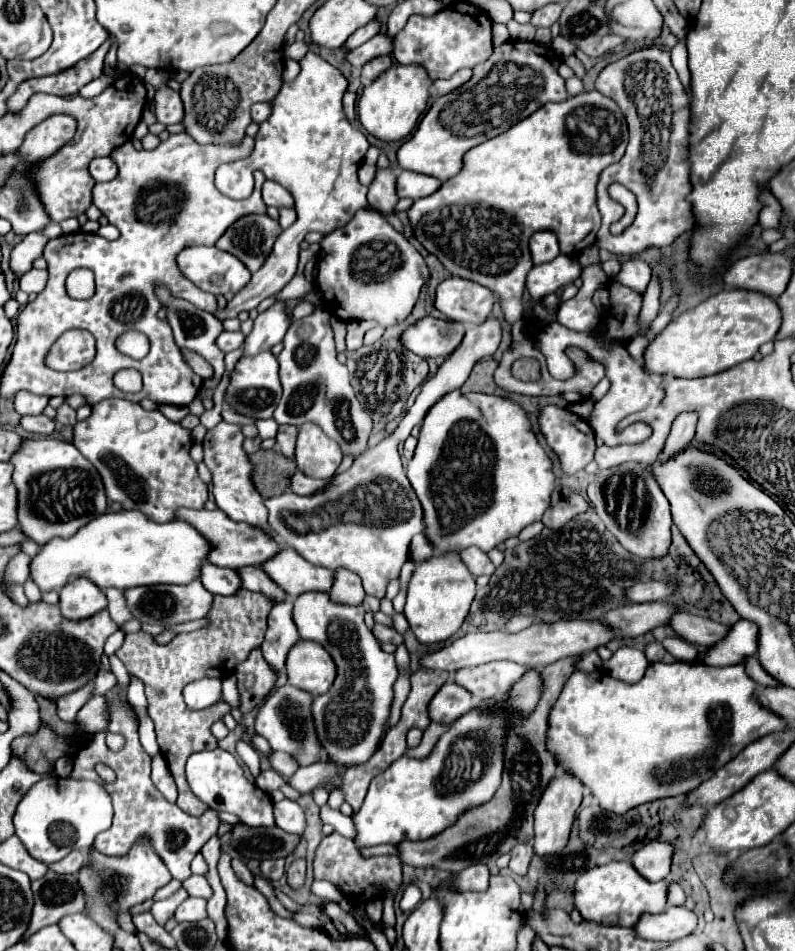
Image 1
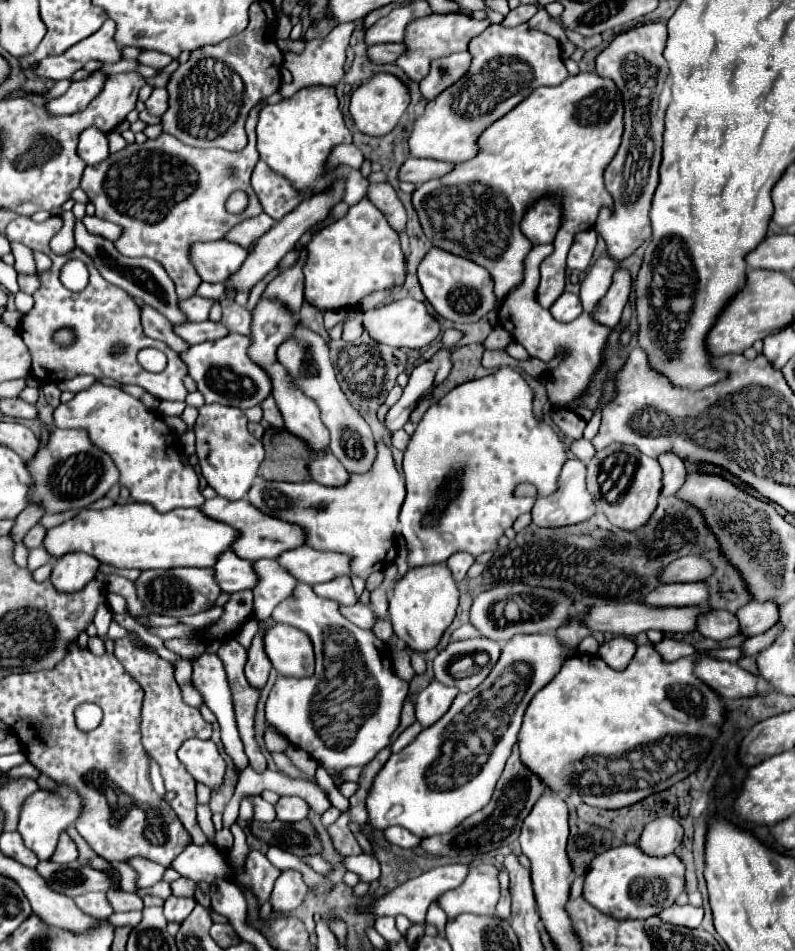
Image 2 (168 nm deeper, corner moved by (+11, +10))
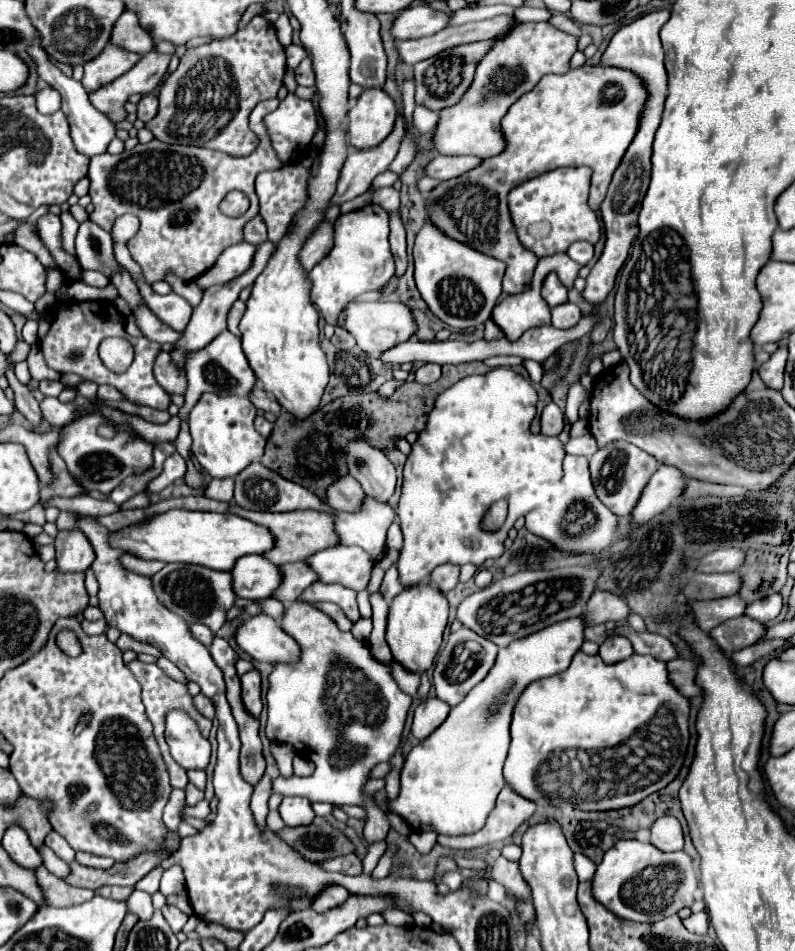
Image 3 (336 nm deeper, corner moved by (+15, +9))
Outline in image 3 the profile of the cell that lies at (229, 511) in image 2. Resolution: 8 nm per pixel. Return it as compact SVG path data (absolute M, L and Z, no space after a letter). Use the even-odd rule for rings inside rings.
M230 504L228 512L232 512L232 514L240 516L240 518L246 518L246 520L250 520L254 524L260 524L260 526L270 530L270 534L274 536L274 546L268 552L264 552L264 556L276 566L288 564L288 562L300 562L300 560L308 558L310 554L336 544L336 534L332 532L332 516L328 516L328 514L308 512L308 510L296 510L296 512L286 512L286 514L252 512L252 510L238 508L236 504Z

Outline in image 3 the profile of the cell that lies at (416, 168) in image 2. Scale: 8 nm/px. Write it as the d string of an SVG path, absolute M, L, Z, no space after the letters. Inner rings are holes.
M436 156L424 166L424 174L436 180L450 180L456 178L480 164L476 156Z

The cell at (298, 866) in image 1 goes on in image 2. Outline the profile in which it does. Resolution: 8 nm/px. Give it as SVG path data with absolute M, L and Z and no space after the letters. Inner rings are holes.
M282 871L280 879L276 879L270 903L272 903L272 913L282 915L282 913L292 913L296 907L300 907L306 899L308 887L302 881L302 875L298 871Z

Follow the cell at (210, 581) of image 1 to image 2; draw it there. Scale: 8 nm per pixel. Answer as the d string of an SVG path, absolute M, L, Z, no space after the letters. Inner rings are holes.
M226 551L220 555L218 563L214 565L216 571L216 581L226 593L234 591L244 591L244 589L254 589L258 579L254 571L254 563L240 559L236 553Z

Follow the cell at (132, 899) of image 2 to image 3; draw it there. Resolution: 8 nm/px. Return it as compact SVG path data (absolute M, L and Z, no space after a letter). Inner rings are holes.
M104 886L104 888L96 890L96 894L104 896L104 898L112 898L112 900L128 900L132 892L134 892L132 886L126 886L126 888L122 888L122 886Z

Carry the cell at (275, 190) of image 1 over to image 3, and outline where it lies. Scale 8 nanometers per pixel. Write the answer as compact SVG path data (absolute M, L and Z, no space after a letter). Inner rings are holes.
M306 156L298 160L296 164L288 164L278 170L266 170L256 176L256 194L260 198L260 216L264 218L268 226L268 240L278 242L284 236L286 226L290 224L294 214L300 208L304 208L304 204L308 202L308 178L310 178L314 160L316 160L314 156Z

